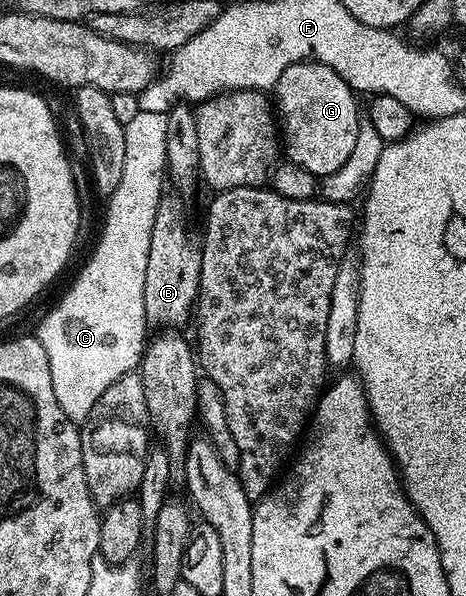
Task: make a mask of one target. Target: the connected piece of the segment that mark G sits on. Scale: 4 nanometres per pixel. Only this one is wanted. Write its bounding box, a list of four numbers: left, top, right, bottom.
[272,60,360,178]

